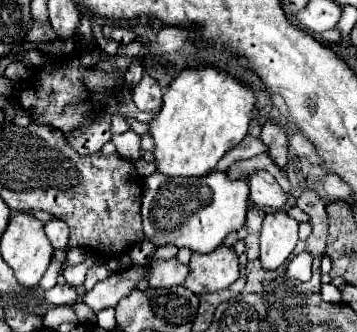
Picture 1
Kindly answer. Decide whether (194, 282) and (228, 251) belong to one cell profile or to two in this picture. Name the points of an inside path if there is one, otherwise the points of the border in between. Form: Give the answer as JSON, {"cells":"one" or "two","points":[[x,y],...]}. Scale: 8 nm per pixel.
{"cells":"one","points":[[223,264]]}

